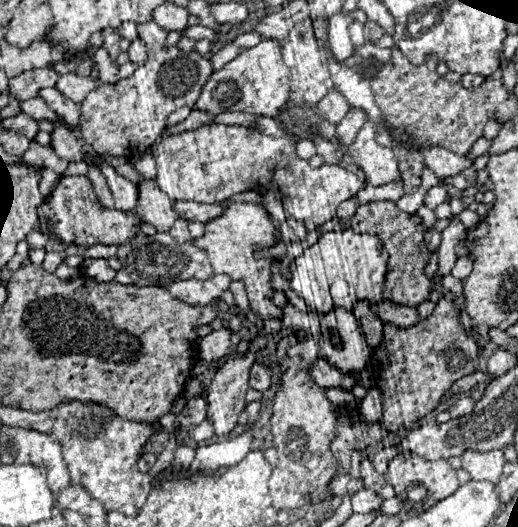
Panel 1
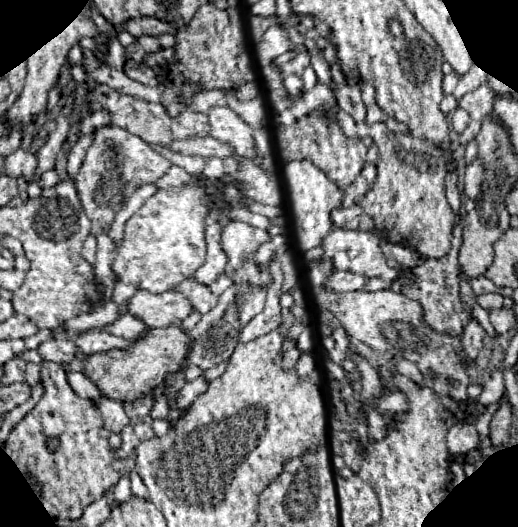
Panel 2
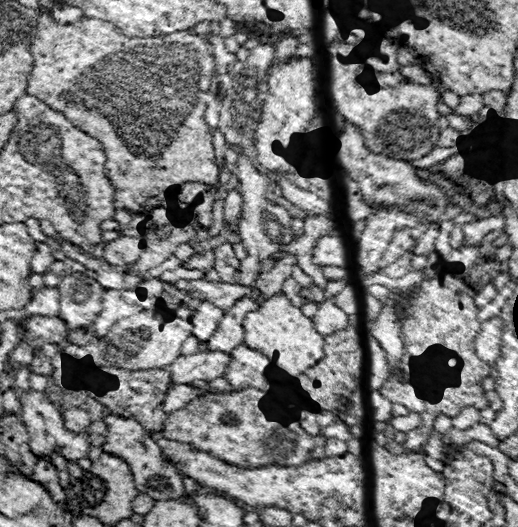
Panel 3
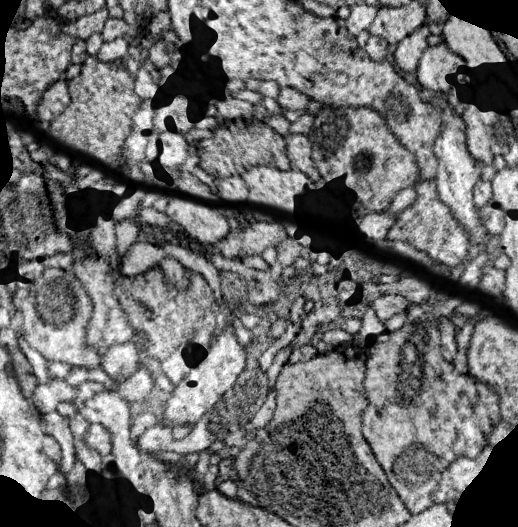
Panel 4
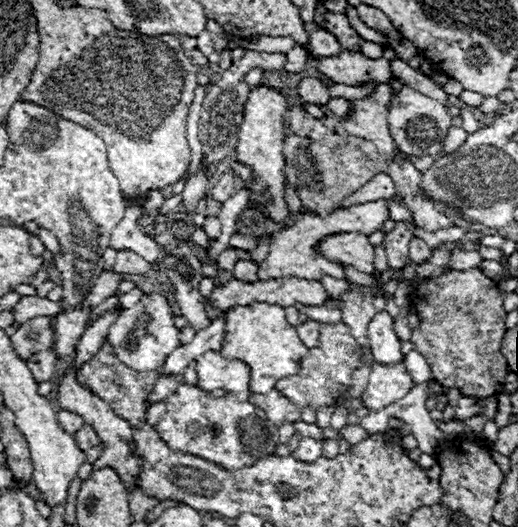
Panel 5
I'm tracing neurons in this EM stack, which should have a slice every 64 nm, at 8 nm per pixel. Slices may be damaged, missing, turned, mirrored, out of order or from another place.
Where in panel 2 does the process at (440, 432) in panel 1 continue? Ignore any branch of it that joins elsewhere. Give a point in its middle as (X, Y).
(482, 226)

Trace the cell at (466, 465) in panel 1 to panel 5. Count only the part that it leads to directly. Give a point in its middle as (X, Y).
(184, 524)

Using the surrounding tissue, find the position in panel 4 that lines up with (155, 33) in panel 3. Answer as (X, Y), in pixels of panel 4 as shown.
(276, 519)

